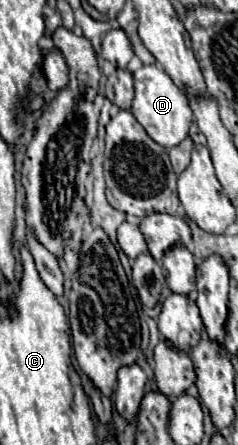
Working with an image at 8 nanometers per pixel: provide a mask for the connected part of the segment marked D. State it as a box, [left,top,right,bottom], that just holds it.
[131,64,193,148]

